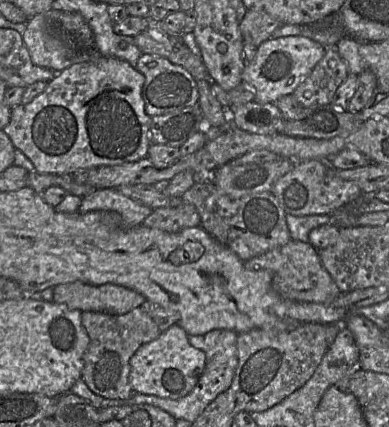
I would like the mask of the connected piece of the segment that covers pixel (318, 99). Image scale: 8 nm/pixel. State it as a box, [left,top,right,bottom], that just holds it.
[292,47,348,107]

